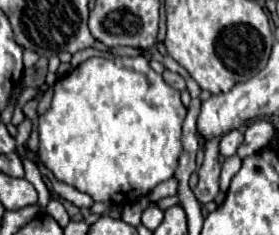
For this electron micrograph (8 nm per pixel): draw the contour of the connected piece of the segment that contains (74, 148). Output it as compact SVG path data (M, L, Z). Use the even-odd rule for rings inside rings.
M95 56L95 58L89 58L89 60L85 60L83 64L79 64L69 76L63 76L63 78L59 78L59 80L55 82L51 108L49 108L45 114L39 116L39 158L41 158L41 162L55 174L55 178L57 178L59 182L65 182L65 184L75 186L77 190L89 194L95 202L109 202L109 204L115 204L115 206L125 206L125 204L129 204L129 202L137 202L141 196L147 196L157 184L169 180L169 178L175 174L179 156L181 156L181 152L183 152L181 126L183 126L185 114L187 114L187 108L185 108L183 102L181 102L179 90L167 86L165 80L163 80L163 76L157 74L155 70L151 70L149 60L147 60L145 56L115 58L115 60L107 60L107 58Z

